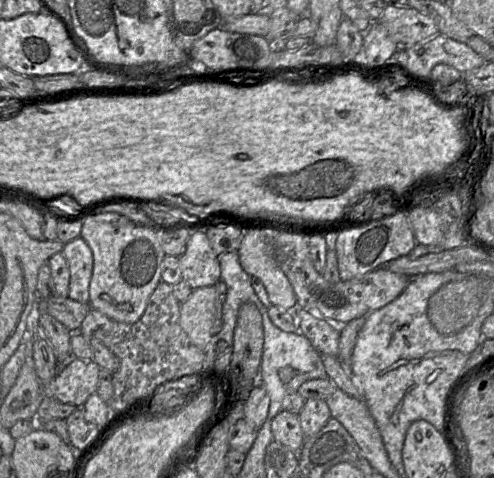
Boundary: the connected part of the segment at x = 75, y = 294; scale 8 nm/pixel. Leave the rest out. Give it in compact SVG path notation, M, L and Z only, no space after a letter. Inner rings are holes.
M80 236L64 244L61 251L66 258L70 283L68 298L80 303L89 303L89 286L93 270L93 253Z

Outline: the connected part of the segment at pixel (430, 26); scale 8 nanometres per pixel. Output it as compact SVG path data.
M386 5L378 20L399 47L410 47L439 33L434 20L416 9Z

